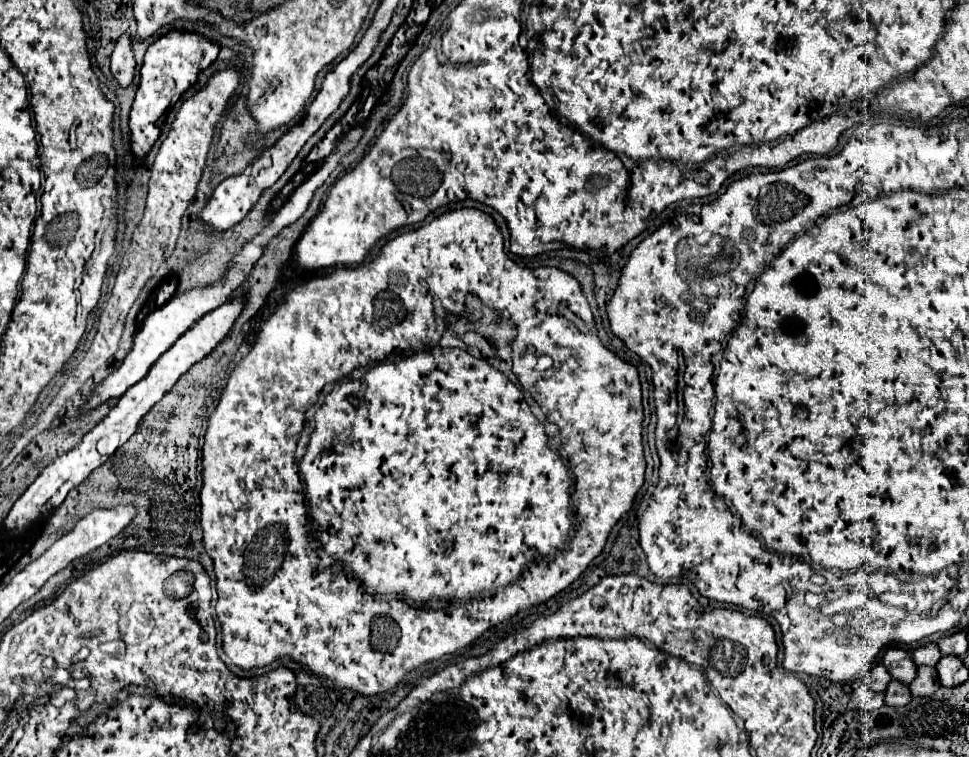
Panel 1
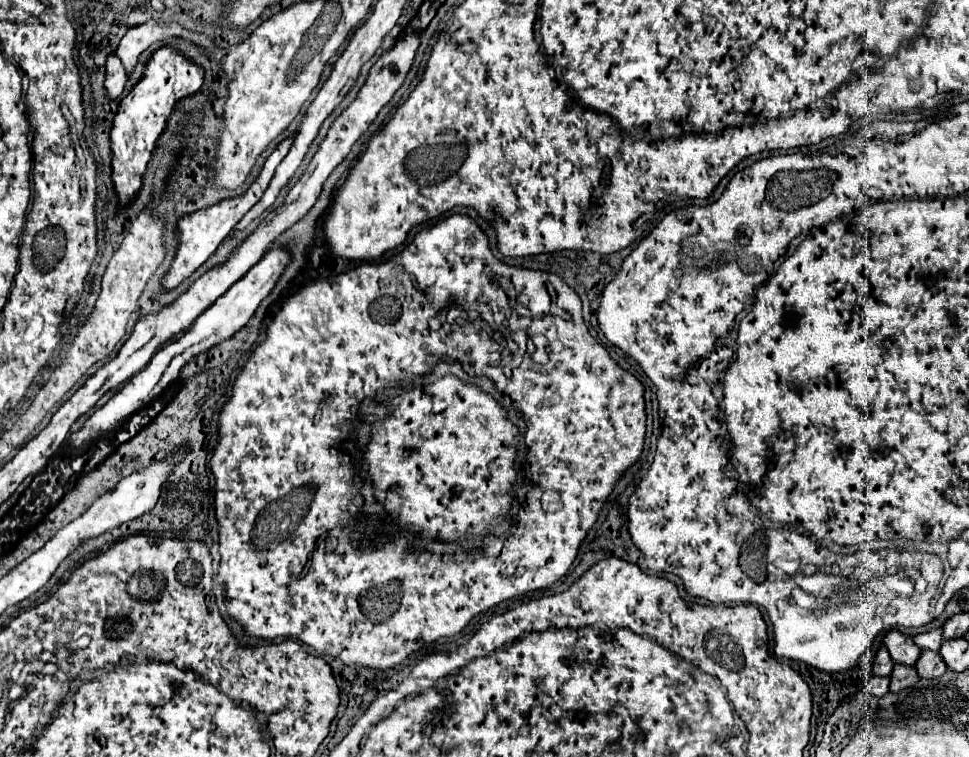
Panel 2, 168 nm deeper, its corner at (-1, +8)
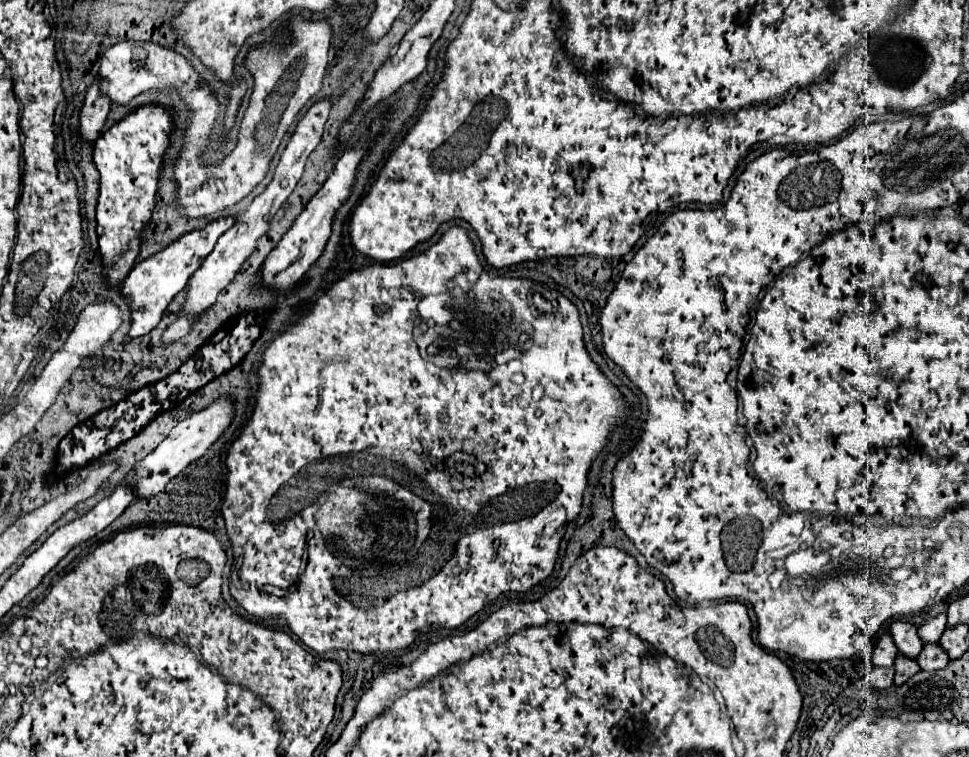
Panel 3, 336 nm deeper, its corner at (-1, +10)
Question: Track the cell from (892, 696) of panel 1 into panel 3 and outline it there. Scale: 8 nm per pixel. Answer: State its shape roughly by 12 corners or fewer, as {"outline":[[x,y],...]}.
{"outline":[[895,658],[895,684],[907,682],[921,668],[915,660]]}

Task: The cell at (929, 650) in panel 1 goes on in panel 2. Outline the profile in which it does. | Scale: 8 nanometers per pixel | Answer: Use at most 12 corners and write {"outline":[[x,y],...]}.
{"outline":[[941,628],[917,634],[913,640],[921,650],[937,652],[943,642]]}

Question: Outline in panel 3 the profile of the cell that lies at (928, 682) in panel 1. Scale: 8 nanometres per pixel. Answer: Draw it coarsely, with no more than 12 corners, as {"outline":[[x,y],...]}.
{"outline":[[925,644],[917,656],[921,670],[933,672],[949,664],[939,644]]}

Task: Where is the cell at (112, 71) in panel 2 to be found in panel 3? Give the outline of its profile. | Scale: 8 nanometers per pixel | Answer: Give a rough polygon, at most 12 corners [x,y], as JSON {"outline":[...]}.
{"outline":[[95,78],[81,110],[81,134],[95,142],[111,112],[111,100]]}

